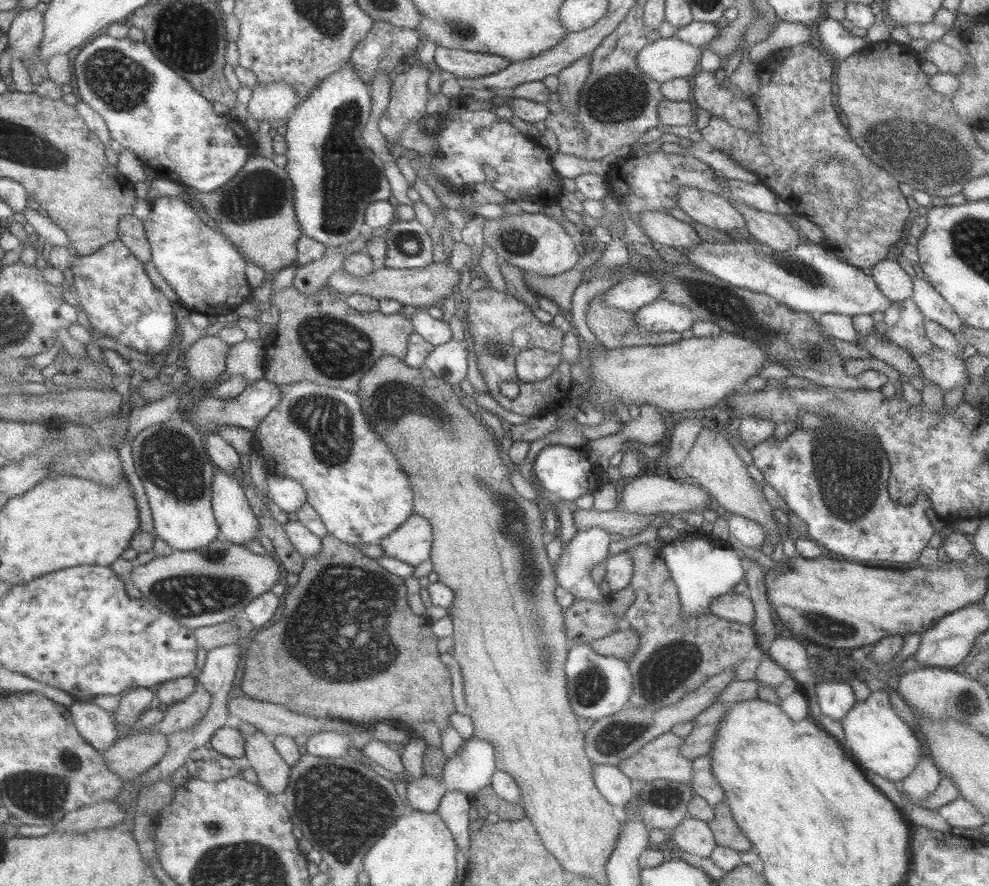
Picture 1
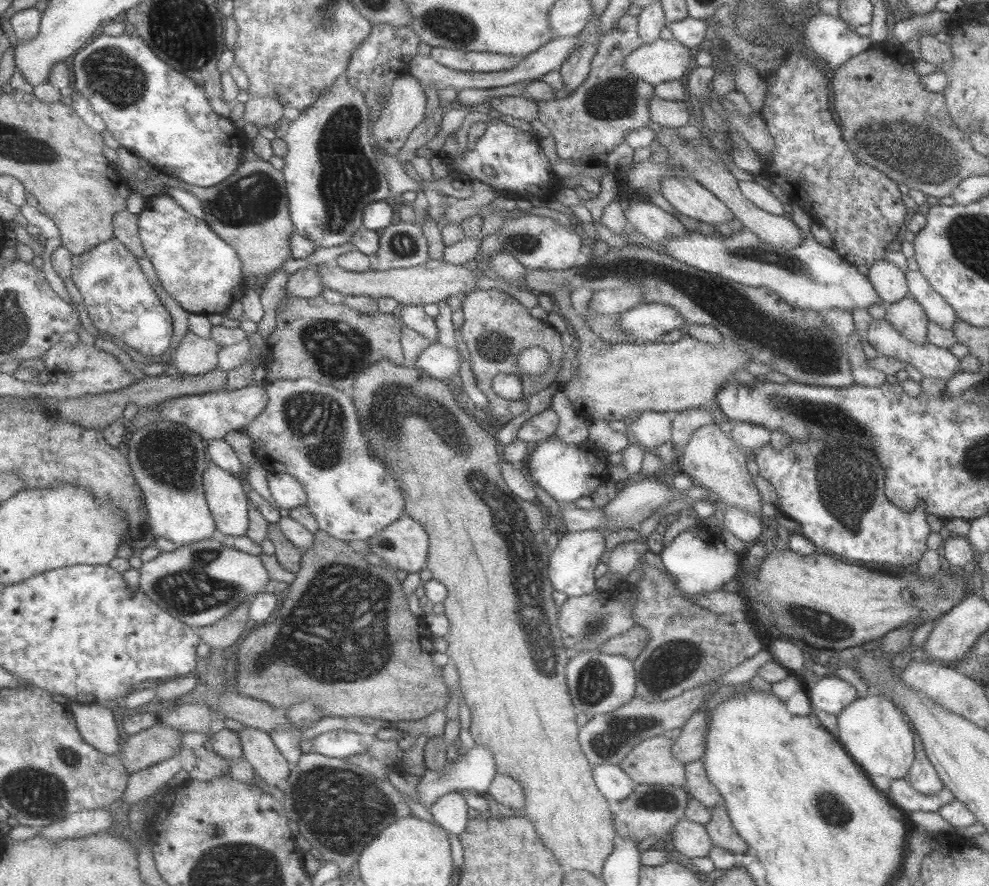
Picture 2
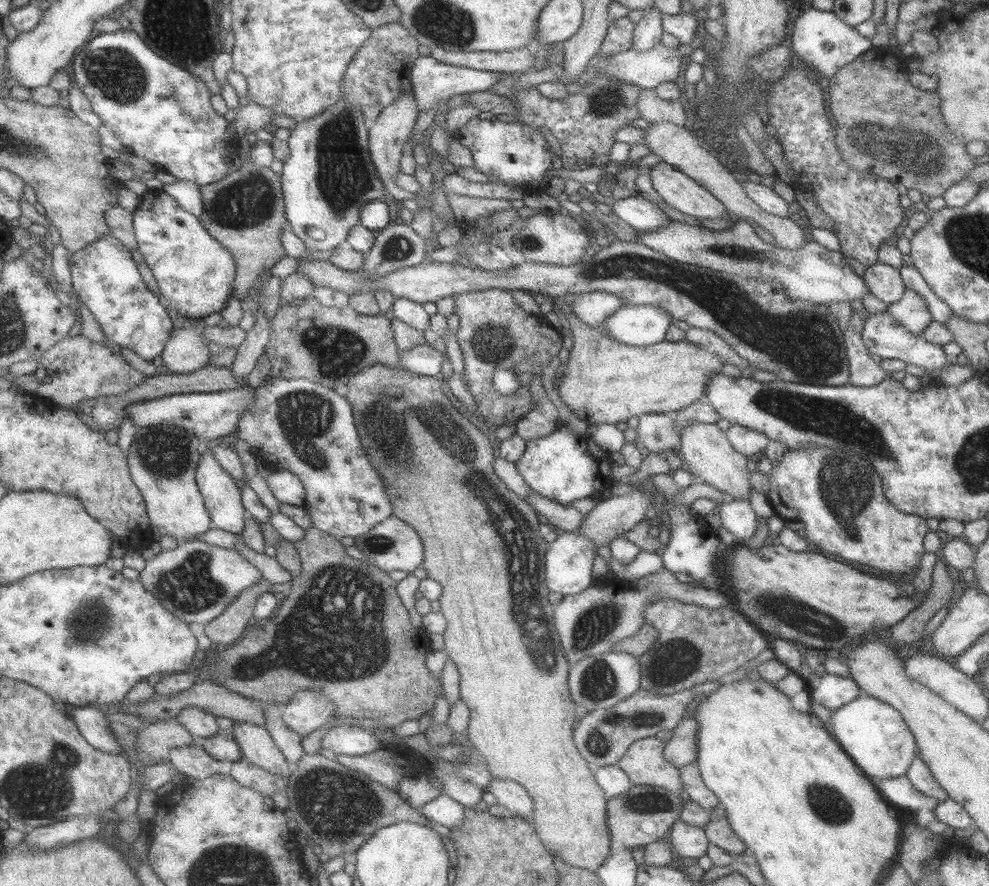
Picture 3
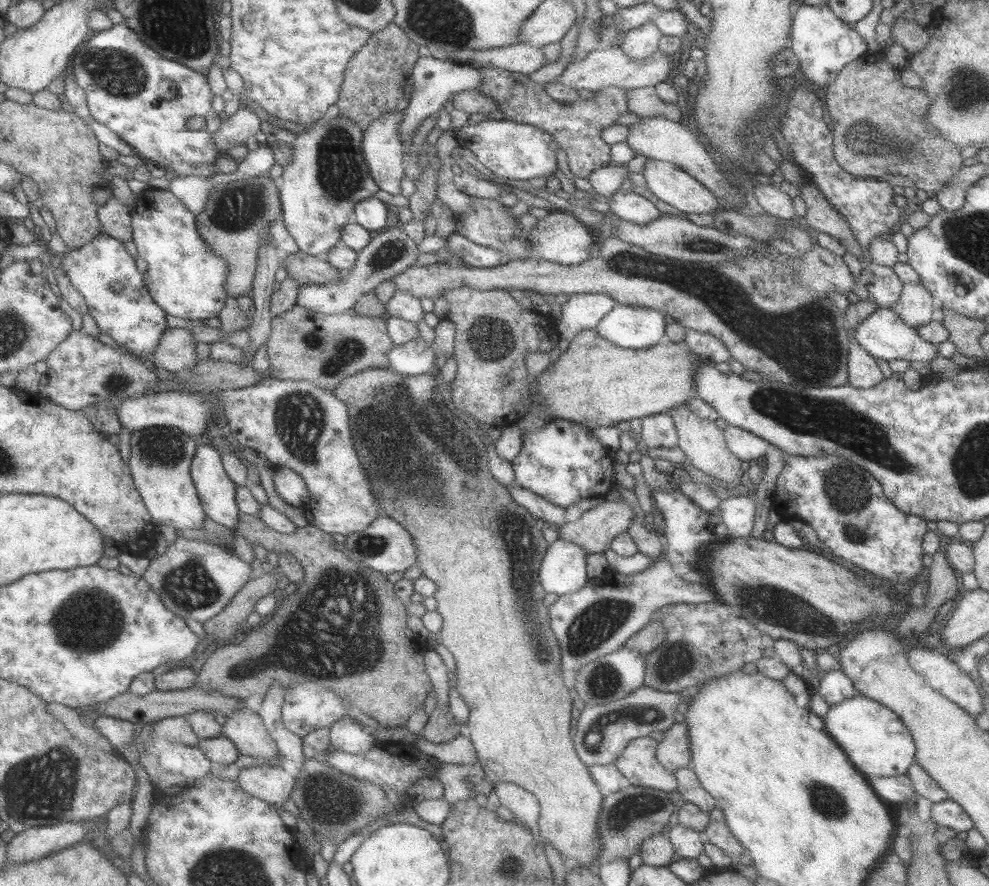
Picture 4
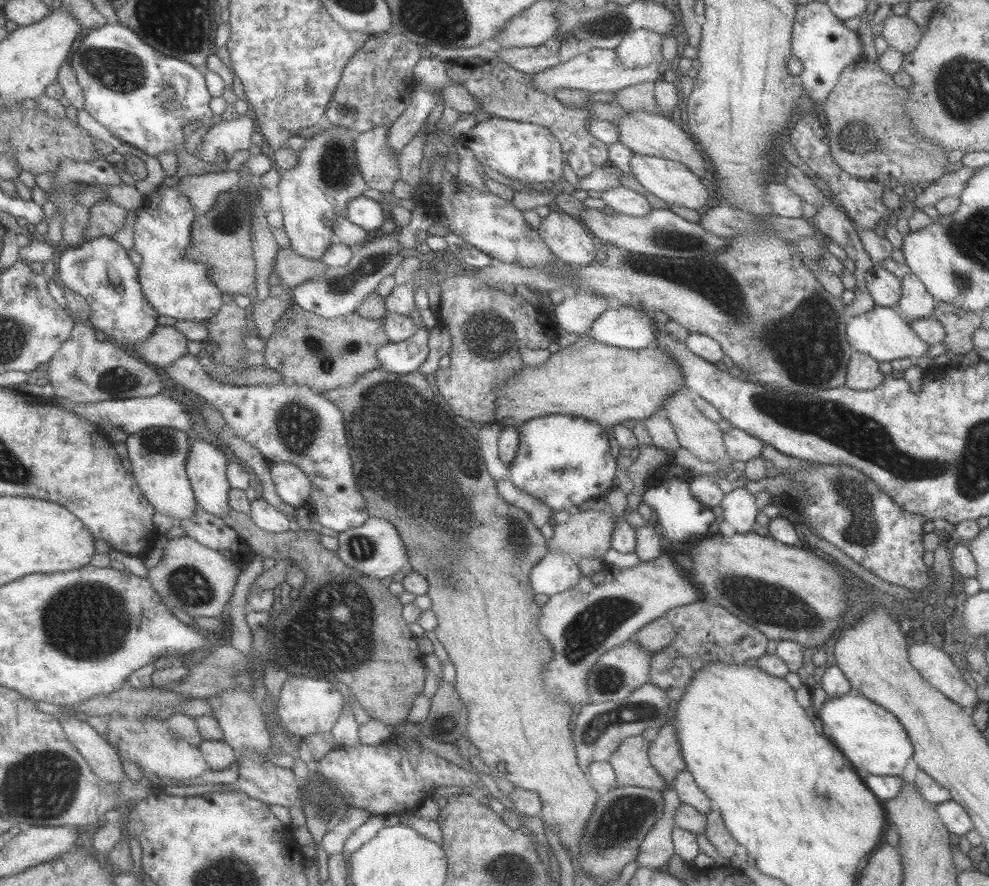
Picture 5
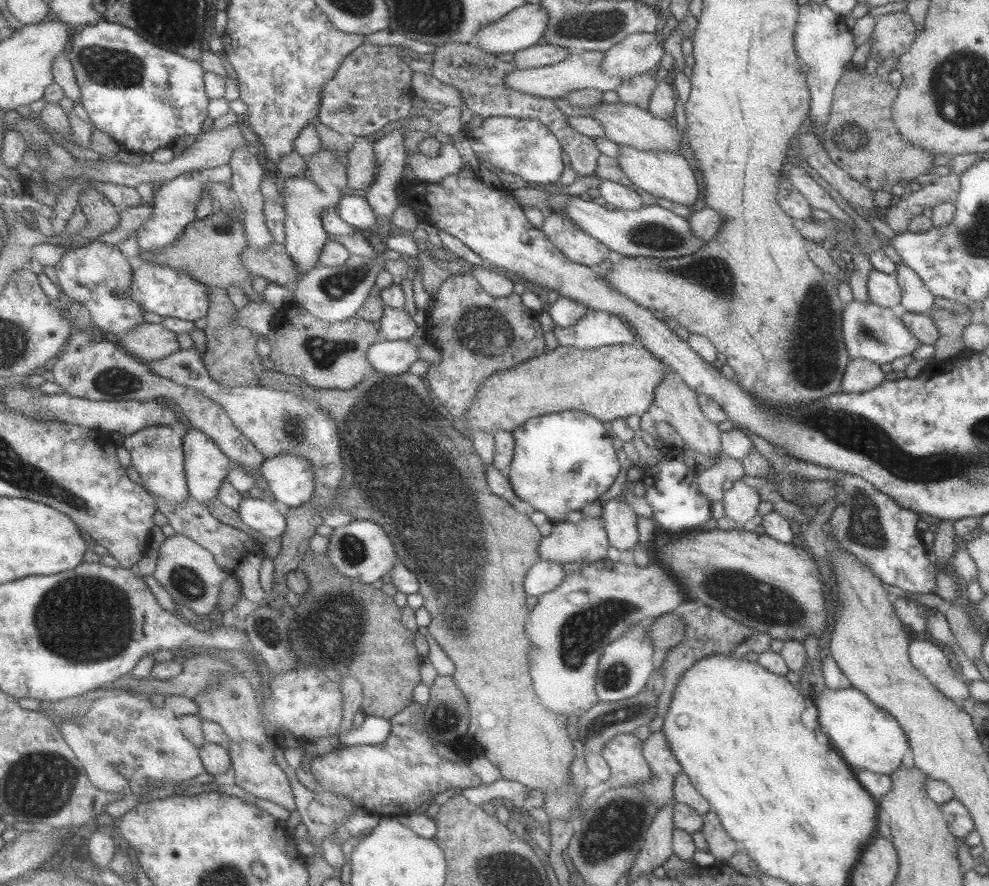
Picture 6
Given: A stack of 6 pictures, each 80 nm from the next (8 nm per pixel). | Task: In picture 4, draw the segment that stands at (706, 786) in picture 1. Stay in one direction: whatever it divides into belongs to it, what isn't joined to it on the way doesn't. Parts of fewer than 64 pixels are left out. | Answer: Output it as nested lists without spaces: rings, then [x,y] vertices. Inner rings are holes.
[[[692,766],[675,770],[673,773],[678,780],[677,791],[681,794],[683,802],[695,804],[702,812],[709,813],[712,809],[718,808],[717,800],[702,788]]]

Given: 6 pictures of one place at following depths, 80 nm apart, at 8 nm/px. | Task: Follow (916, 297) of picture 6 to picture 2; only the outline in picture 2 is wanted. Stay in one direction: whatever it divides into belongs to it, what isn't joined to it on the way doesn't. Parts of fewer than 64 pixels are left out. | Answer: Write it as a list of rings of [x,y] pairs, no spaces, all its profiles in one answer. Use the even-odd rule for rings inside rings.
[[[909,294],[902,300],[886,305],[885,319],[900,331],[902,336],[913,343],[927,342],[927,326],[929,318],[922,306]]]

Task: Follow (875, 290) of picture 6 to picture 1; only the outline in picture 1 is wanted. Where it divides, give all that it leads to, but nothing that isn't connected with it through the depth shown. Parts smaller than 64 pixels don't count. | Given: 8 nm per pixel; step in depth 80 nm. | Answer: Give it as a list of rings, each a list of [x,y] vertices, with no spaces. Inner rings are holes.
[[[895,258],[881,260],[872,268],[871,275],[888,300],[896,303],[911,299],[913,296],[912,278]]]

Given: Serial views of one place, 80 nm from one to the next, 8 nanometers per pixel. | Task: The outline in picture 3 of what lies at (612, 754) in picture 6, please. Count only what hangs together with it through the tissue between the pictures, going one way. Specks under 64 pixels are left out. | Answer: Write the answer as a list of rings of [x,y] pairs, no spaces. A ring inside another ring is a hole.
[[[655,736],[636,740],[617,765],[626,772],[633,785],[684,793],[679,769],[663,757],[665,746],[666,742]]]

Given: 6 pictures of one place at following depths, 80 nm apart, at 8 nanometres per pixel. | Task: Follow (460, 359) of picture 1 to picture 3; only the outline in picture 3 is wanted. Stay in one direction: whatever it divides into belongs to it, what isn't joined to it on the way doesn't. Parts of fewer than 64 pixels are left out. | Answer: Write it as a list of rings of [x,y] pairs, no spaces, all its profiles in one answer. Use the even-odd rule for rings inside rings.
[[[430,343],[421,344],[411,351],[401,354],[401,366],[410,372],[415,372],[422,379],[425,376],[441,377],[444,366],[444,353],[436,350]]]

